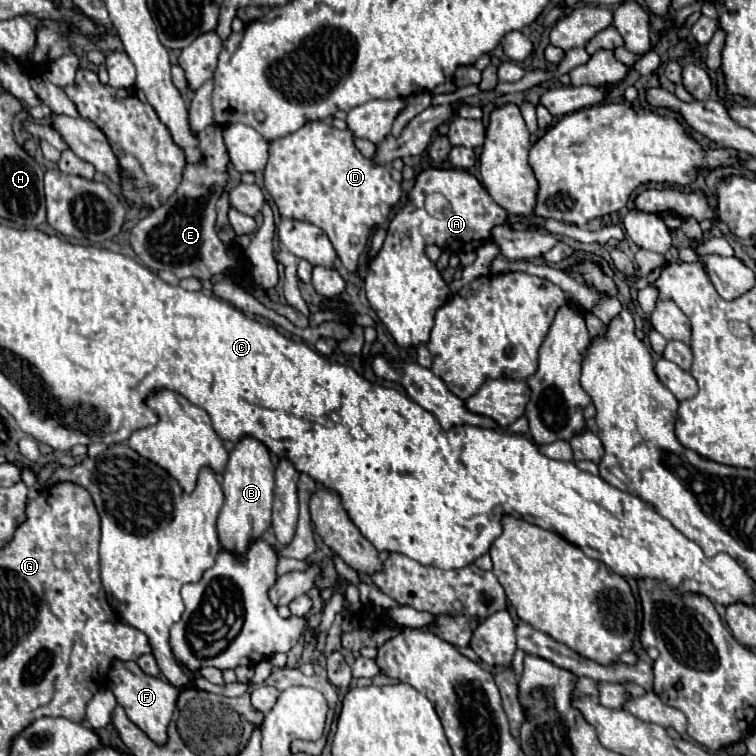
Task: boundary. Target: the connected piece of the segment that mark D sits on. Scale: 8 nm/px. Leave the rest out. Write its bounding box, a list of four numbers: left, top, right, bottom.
[263,121,403,271]

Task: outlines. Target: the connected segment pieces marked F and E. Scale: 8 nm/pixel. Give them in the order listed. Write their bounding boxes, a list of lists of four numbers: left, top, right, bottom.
[[109,661,179,745],[131,125,237,281]]

